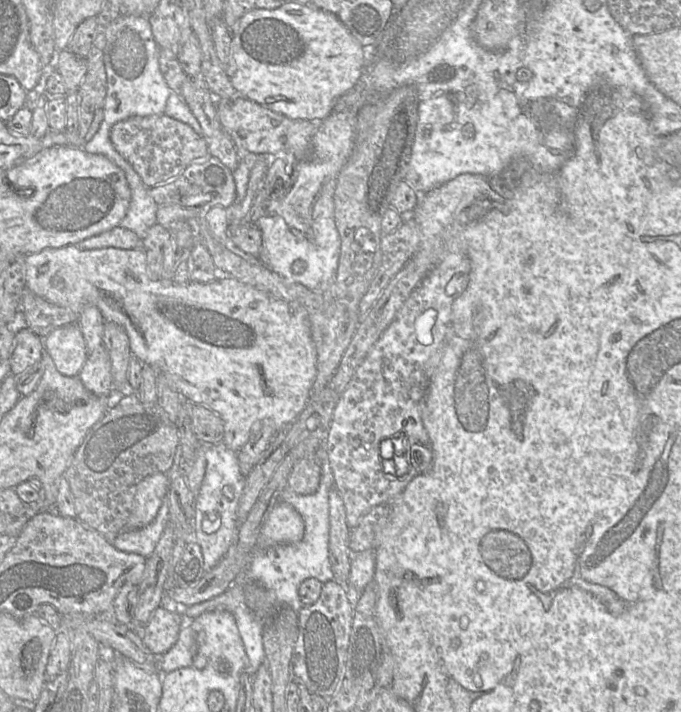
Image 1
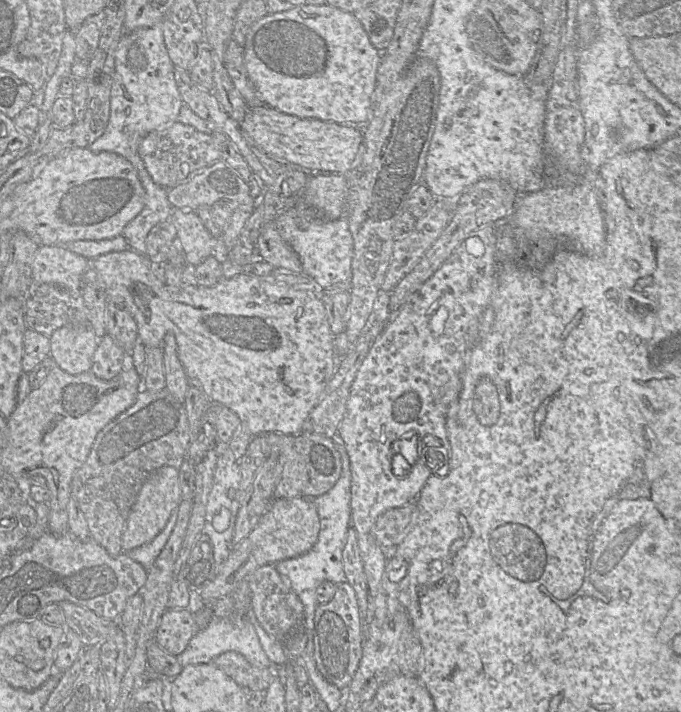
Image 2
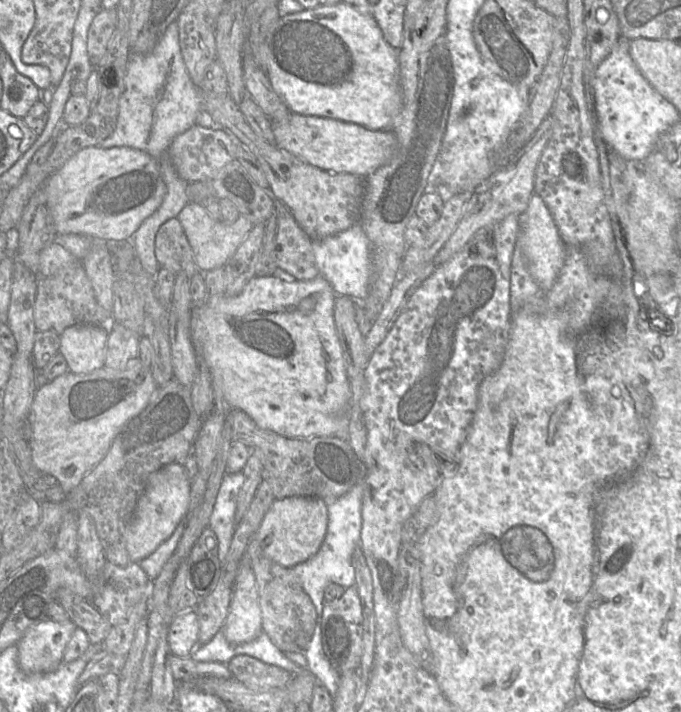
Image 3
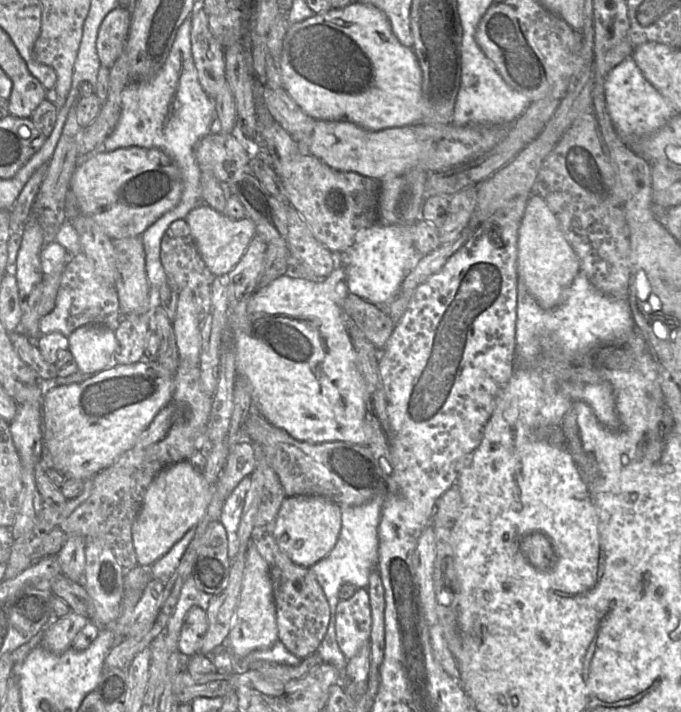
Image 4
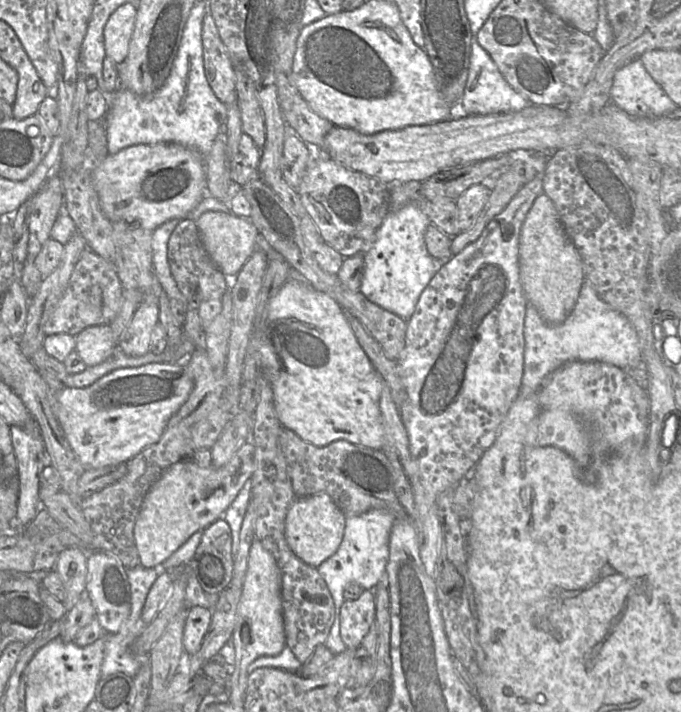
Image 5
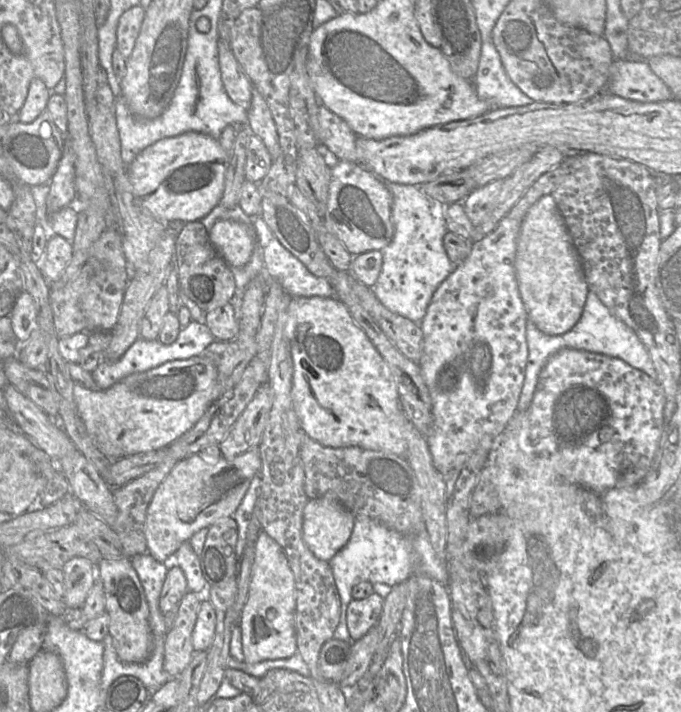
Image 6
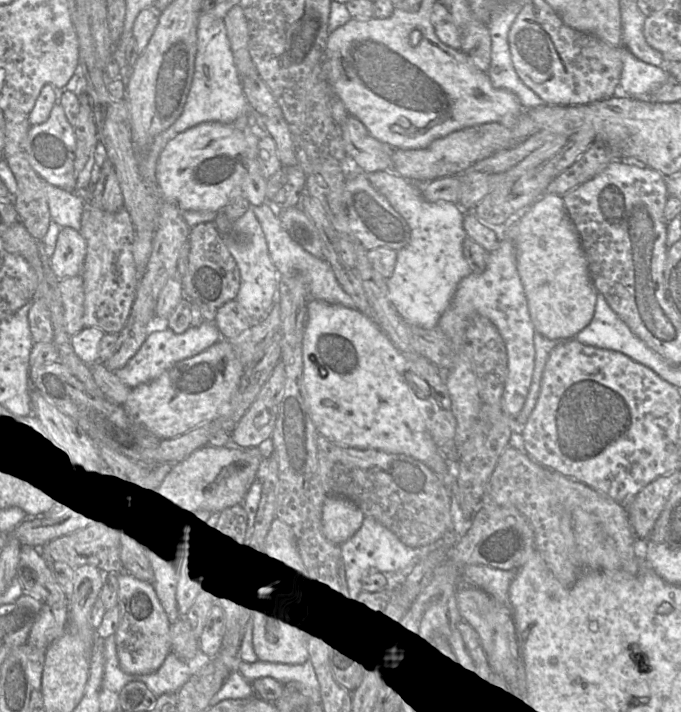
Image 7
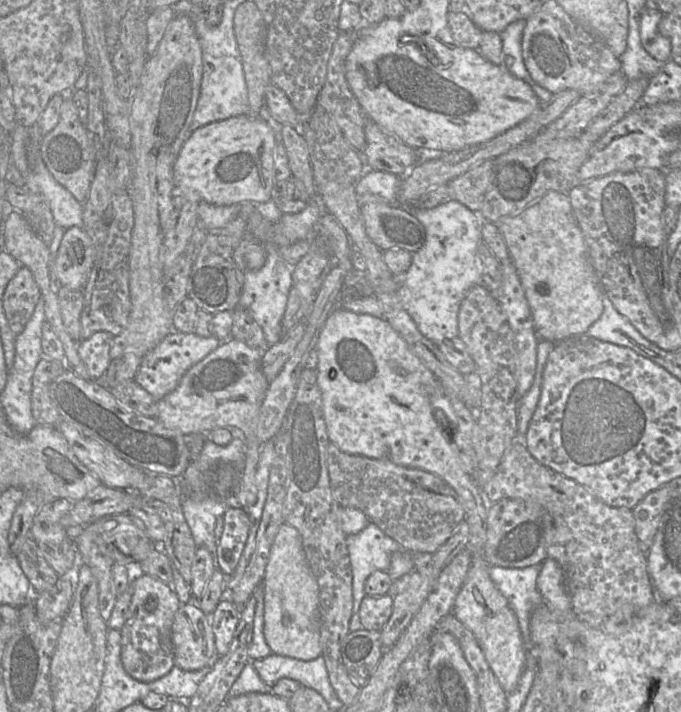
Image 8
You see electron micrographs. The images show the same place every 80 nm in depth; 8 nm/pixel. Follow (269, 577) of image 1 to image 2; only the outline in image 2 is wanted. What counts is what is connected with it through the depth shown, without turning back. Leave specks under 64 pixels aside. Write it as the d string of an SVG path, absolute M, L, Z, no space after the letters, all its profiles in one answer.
M341 441L338 445L342 456L342 474L339 480L323 495L310 498L317 509L320 520L320 531L315 545L300 556L274 564L277 571L288 580L291 588L304 605L308 634L307 642L313 629L316 608L318 605L322 605L317 602L317 588L322 582L334 584L346 582L342 553L347 540L348 530L352 526L351 471L348 457Z

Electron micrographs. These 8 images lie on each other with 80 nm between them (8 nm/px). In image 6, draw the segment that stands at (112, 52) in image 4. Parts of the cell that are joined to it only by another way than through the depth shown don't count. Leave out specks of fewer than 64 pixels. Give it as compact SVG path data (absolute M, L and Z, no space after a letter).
M138 5L126 10L118 19L115 49L123 58L128 58L133 50L144 15L145 8Z

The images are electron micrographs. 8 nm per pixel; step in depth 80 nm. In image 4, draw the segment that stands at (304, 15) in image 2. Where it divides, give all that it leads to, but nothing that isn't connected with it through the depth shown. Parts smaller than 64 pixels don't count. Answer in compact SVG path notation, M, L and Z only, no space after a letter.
M352 2L343 8L332 8L327 12L315 14L301 22L290 24L283 39L279 65L283 89L308 116L315 120L350 122L368 131L415 125L421 122L422 72L417 57L411 47L403 46L400 43L392 32L386 15L373 5Z

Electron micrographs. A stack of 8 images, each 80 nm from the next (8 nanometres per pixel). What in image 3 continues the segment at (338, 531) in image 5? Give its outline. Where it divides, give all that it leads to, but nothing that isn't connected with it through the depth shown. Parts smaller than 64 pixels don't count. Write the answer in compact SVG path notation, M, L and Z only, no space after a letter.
M288 497L274 500L258 530L252 535L242 560L249 564L253 558L265 557L285 567L293 567L313 557L327 533L328 501L315 497Z

